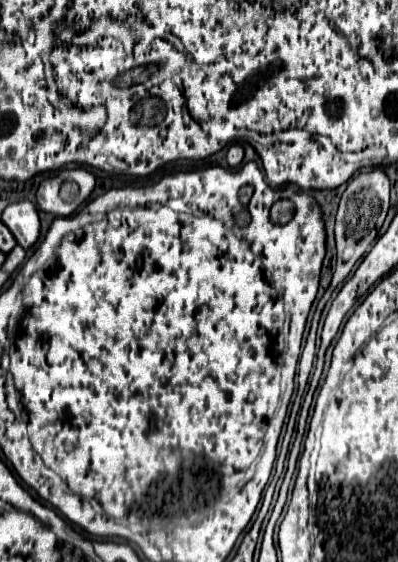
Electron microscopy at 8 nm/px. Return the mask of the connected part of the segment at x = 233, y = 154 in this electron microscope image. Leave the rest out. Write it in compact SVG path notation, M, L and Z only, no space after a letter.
M233 144L229 150L227 150L227 162L229 166L239 166L243 160L243 146L241 144Z

